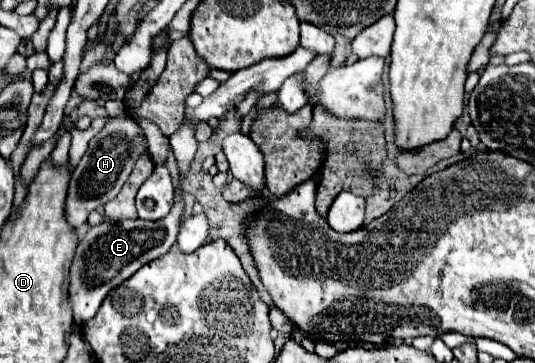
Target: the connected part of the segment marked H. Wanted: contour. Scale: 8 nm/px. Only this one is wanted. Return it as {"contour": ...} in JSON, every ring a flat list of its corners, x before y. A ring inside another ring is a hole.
{"contour":[[129,116,111,118,103,126,103,130,89,142,89,150,83,154,69,182,69,194,67,194,69,224,73,228,85,224,91,210,97,210,101,204,107,204,109,200,113,200,121,192,123,184,127,182,137,158,143,156,147,150,149,150,147,138,143,136,143,130,133,118],[97,192,105,192,105,198,99,198]]}

